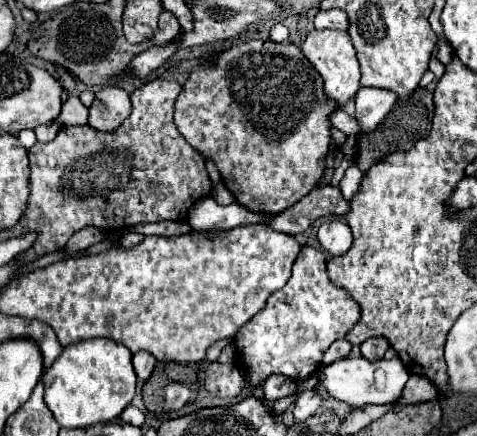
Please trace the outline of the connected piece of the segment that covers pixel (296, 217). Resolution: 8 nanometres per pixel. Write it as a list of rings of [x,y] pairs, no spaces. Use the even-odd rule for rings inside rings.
[[[325,186],[309,192],[299,204],[287,208],[285,212],[271,216],[269,226],[277,232],[297,236],[305,232],[321,216],[343,216],[349,210],[349,202],[343,198],[339,188]]]

